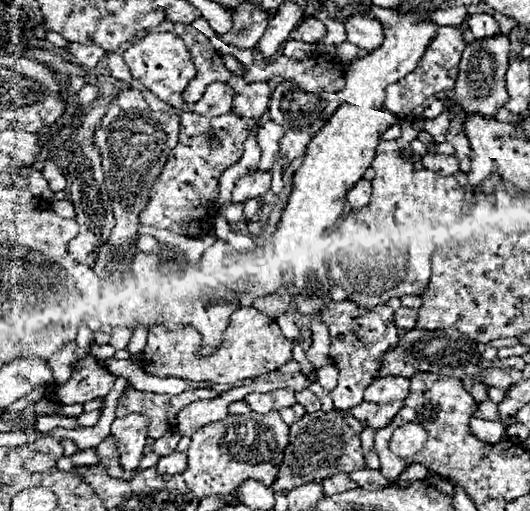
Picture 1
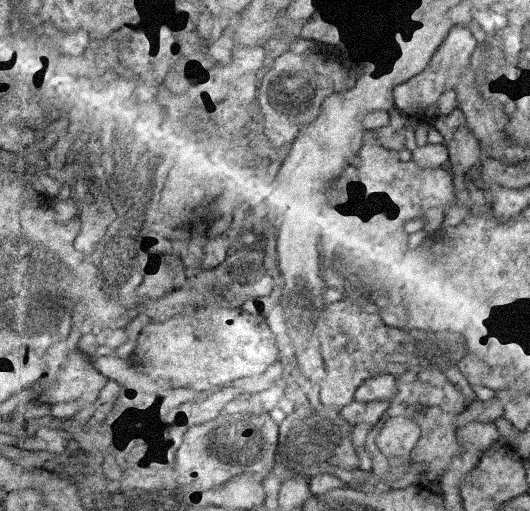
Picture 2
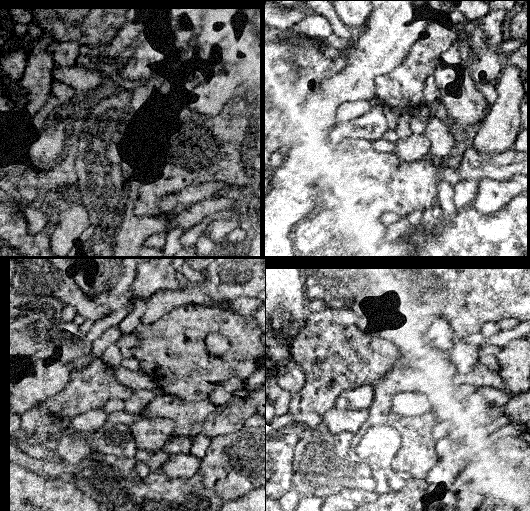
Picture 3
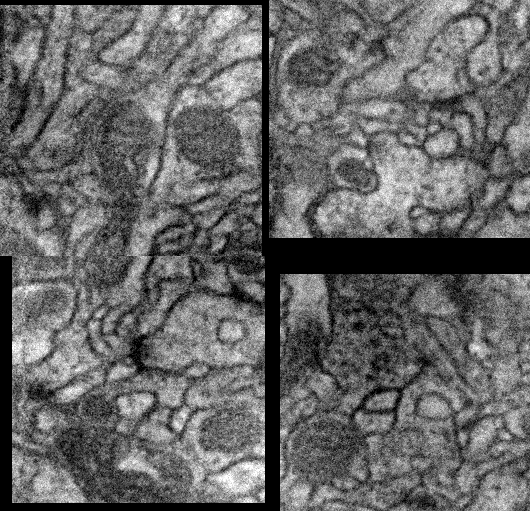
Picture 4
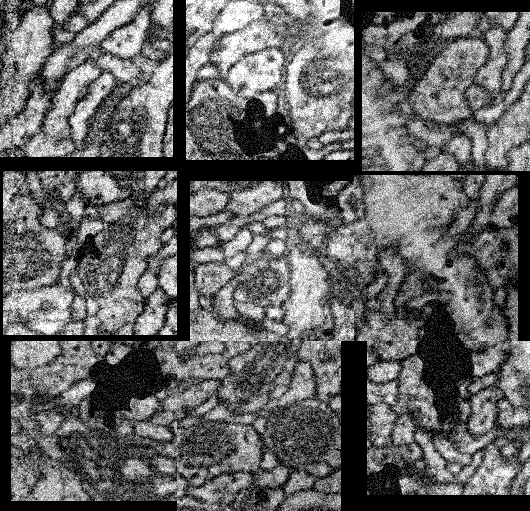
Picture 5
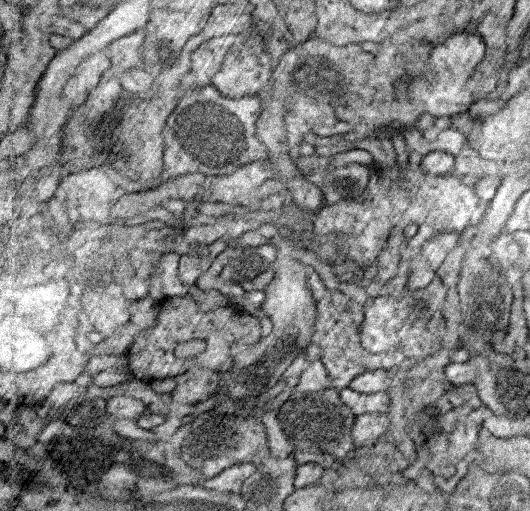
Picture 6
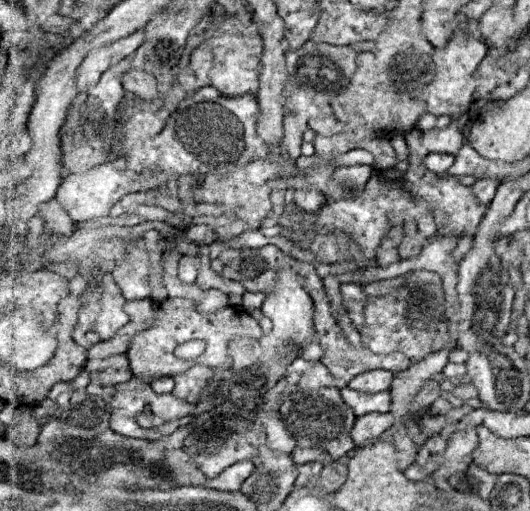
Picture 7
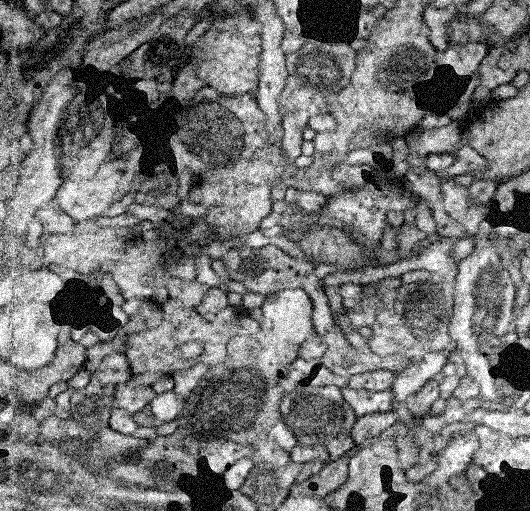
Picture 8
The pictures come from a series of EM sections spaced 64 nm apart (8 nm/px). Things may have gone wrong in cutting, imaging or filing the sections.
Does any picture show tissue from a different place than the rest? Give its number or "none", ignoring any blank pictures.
none

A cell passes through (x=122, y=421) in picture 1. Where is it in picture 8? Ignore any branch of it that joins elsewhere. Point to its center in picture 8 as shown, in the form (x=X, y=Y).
(x=135, y=399)

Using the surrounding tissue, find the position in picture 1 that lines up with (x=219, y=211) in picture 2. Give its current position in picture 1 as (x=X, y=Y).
(x=214, y=215)

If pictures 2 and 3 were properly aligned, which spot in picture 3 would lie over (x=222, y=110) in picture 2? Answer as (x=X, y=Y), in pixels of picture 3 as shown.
(x=213, y=125)

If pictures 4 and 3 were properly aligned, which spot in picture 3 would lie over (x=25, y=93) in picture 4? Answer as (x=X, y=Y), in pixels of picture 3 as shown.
(x=11, y=100)

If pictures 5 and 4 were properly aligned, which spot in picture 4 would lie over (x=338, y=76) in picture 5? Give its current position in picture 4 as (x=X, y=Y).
(x=327, y=64)

